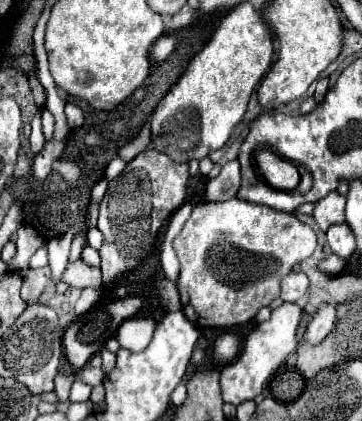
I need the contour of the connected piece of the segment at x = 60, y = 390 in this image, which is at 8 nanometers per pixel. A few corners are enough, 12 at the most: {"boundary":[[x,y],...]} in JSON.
{"boundary":[[75,374],[55,376],[55,394],[59,402],[69,400],[69,388]]}

